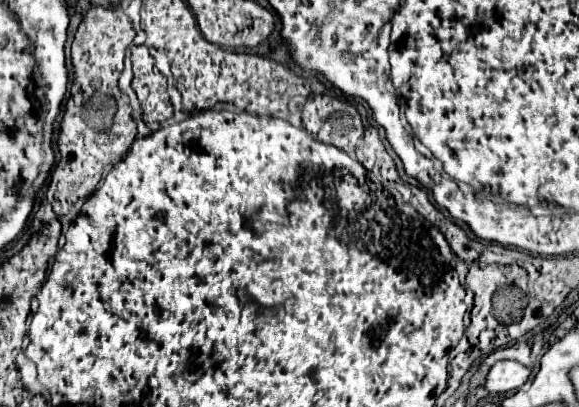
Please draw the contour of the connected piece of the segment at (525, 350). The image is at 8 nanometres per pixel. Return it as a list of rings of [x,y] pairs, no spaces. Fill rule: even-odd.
[[[519,341],[519,343],[515,343],[515,345],[511,345],[511,347],[505,347],[505,349],[497,349],[495,355],[505,357],[505,359],[515,359],[515,361],[527,365],[527,367],[533,367],[531,349],[529,349],[529,345],[527,345],[525,341]]]

